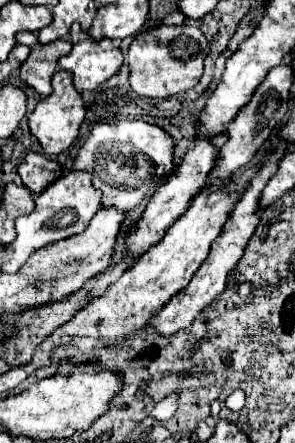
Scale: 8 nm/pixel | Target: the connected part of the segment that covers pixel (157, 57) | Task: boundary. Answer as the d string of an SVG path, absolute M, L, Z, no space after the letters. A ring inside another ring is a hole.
M158 25L140 31L128 49L130 65L130 87L140 97L166 99L188 89L194 89L204 71L204 59L208 57L208 41L198 27L190 25Z

